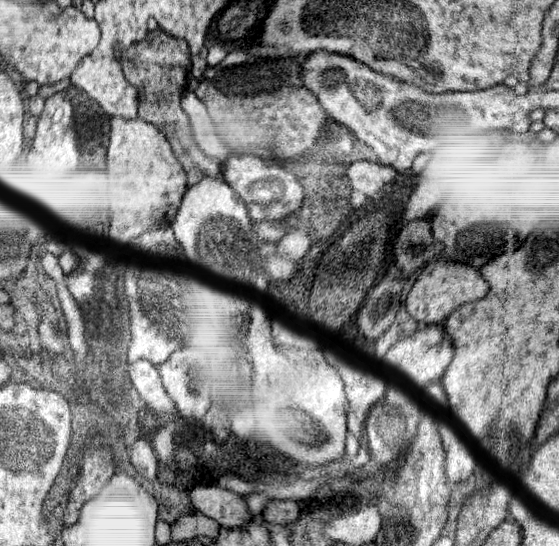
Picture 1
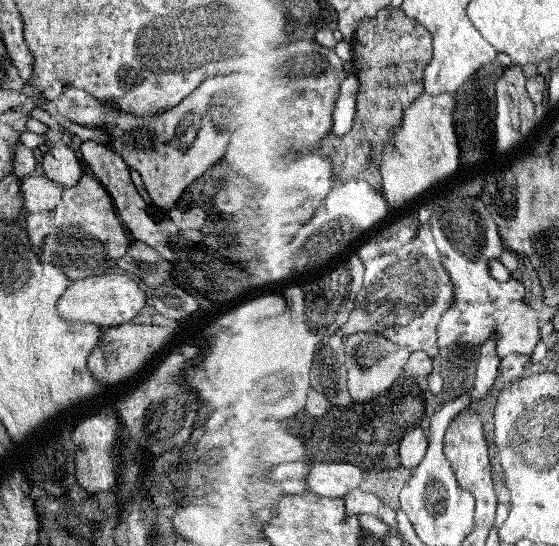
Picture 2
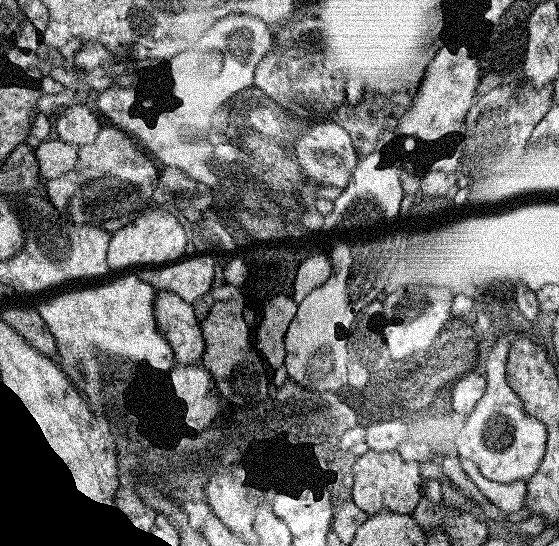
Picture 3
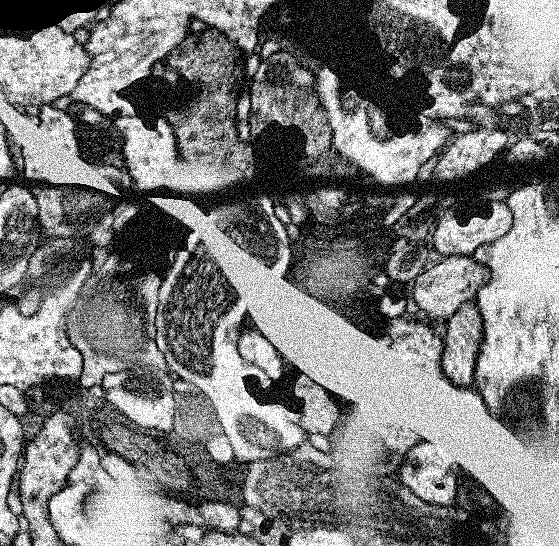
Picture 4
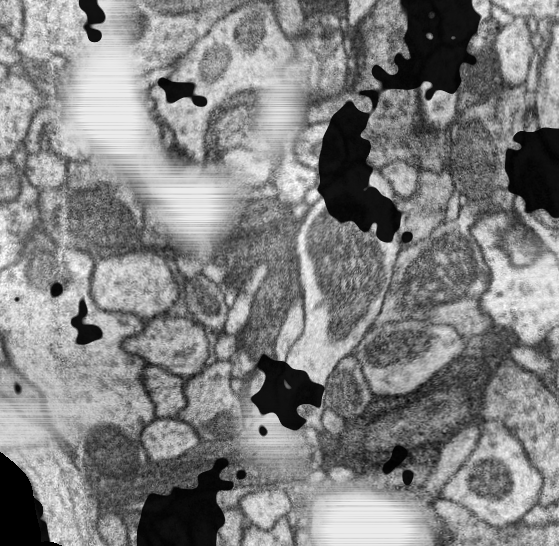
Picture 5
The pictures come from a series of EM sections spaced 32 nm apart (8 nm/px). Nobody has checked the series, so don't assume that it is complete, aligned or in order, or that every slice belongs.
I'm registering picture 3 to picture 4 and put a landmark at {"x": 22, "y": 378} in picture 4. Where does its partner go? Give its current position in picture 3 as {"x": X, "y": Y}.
{"x": 531, "y": 279}

